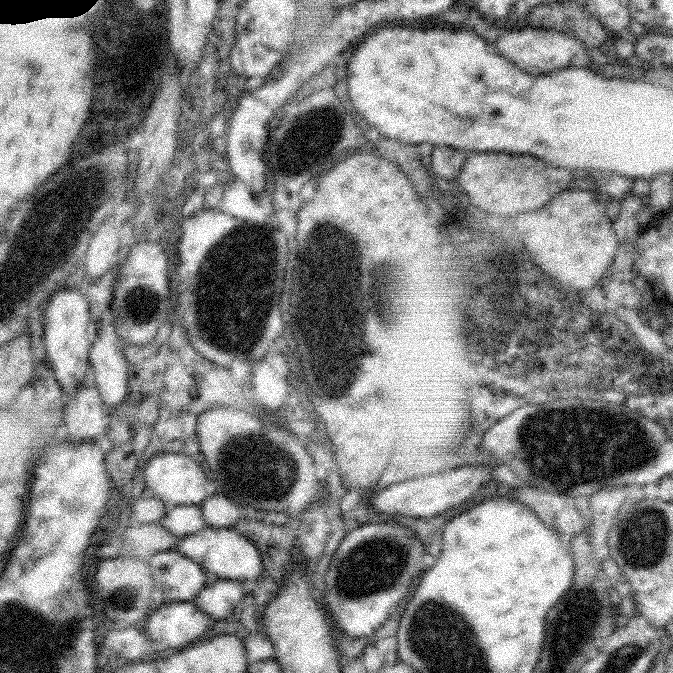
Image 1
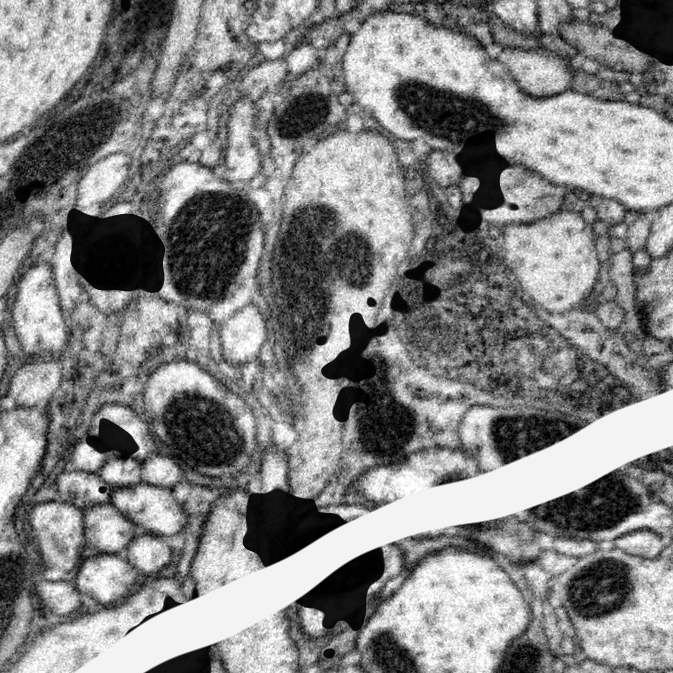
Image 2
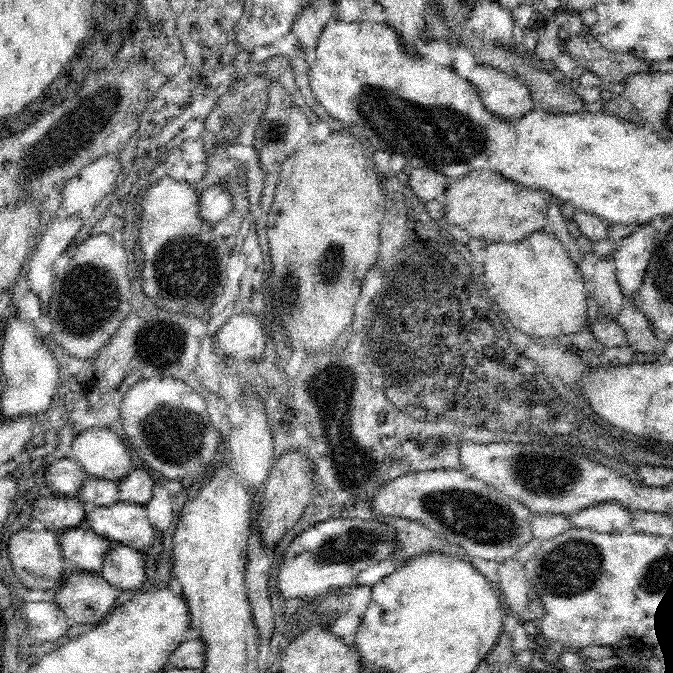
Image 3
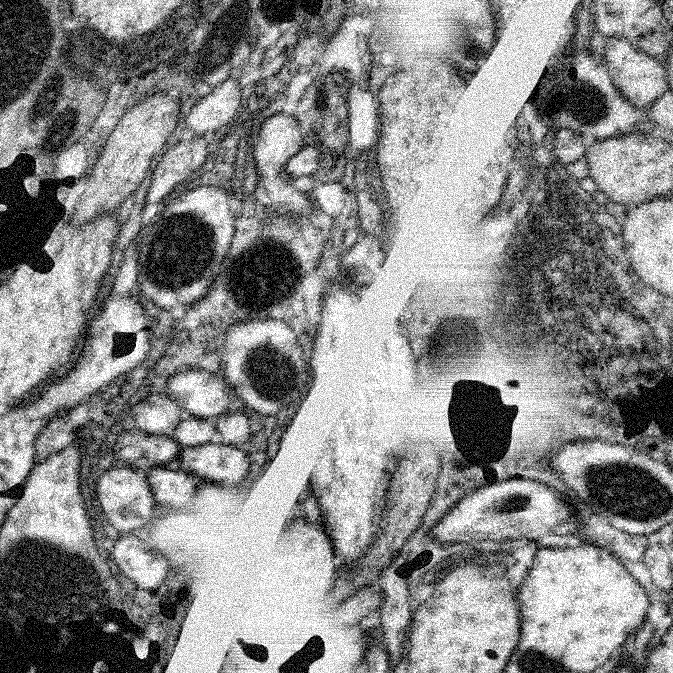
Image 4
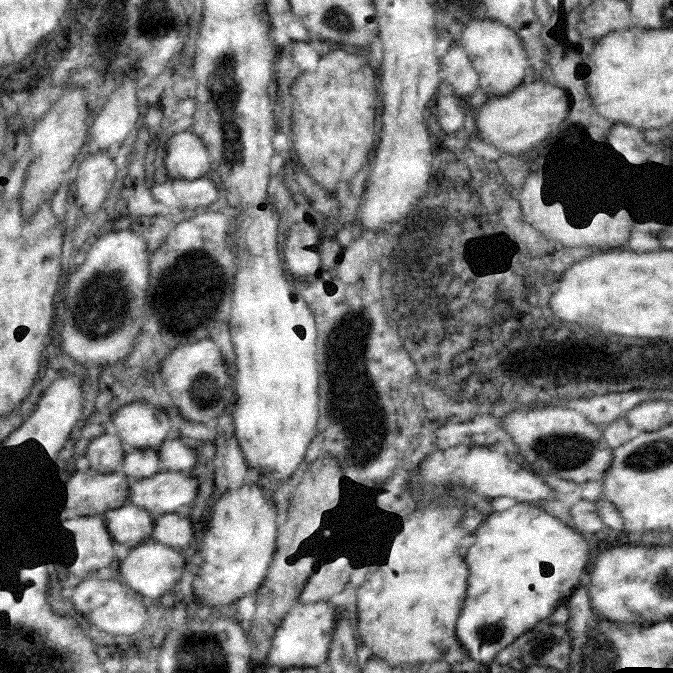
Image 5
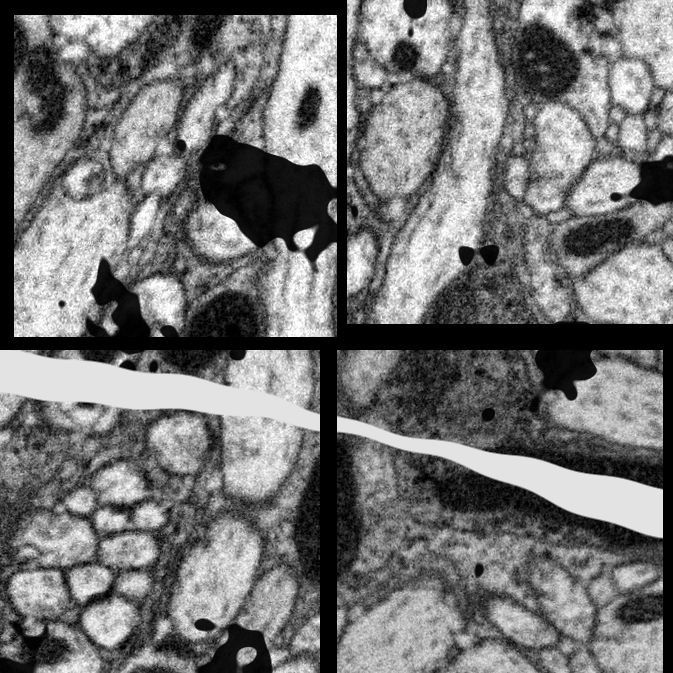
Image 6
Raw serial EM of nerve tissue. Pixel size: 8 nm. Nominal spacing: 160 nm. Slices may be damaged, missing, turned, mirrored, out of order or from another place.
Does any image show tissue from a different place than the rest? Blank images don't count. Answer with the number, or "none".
none

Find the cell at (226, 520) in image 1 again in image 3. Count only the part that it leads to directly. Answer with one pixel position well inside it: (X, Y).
(137, 488)

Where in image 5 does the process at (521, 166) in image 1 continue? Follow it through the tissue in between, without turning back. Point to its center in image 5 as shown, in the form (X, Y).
(514, 123)

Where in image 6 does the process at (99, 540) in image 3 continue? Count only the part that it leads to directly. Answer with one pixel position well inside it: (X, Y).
(89, 582)

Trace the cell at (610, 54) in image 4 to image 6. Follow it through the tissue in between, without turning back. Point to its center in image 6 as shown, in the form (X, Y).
(565, 147)

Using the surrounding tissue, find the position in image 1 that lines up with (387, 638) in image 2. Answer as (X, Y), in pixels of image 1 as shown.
(443, 621)

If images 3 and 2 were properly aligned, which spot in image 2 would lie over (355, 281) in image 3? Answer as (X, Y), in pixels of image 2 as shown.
(377, 262)

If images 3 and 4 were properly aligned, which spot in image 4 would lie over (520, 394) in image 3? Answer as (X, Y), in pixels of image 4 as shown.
(648, 353)

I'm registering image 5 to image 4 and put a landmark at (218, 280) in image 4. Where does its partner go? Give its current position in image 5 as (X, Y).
(148, 314)

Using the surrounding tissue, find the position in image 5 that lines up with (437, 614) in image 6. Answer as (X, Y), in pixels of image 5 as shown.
(466, 499)

